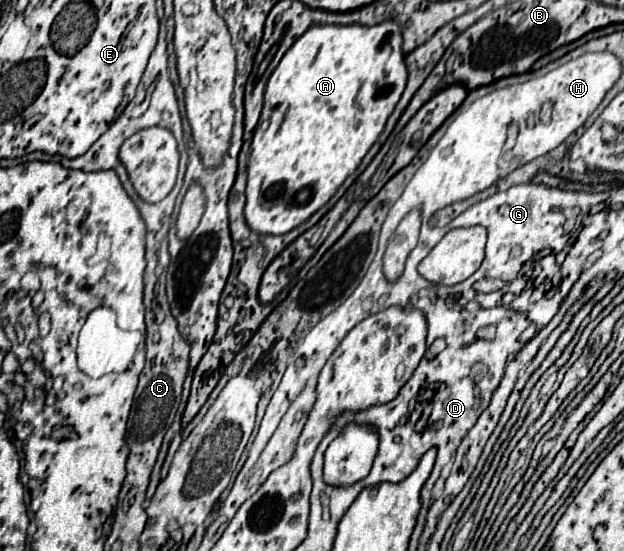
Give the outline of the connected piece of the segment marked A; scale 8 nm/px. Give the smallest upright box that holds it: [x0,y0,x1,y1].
[245,21,407,235]

